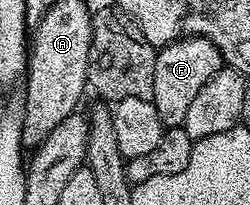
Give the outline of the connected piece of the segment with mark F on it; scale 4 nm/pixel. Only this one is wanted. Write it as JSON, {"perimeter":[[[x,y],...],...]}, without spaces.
{"perimeter":[[[189,36],[177,38],[167,46],[159,47],[156,63],[154,64],[154,96],[152,103],[158,116],[164,121],[165,127],[183,126],[186,112],[194,96],[222,68],[222,55],[220,49],[209,38]]]}

